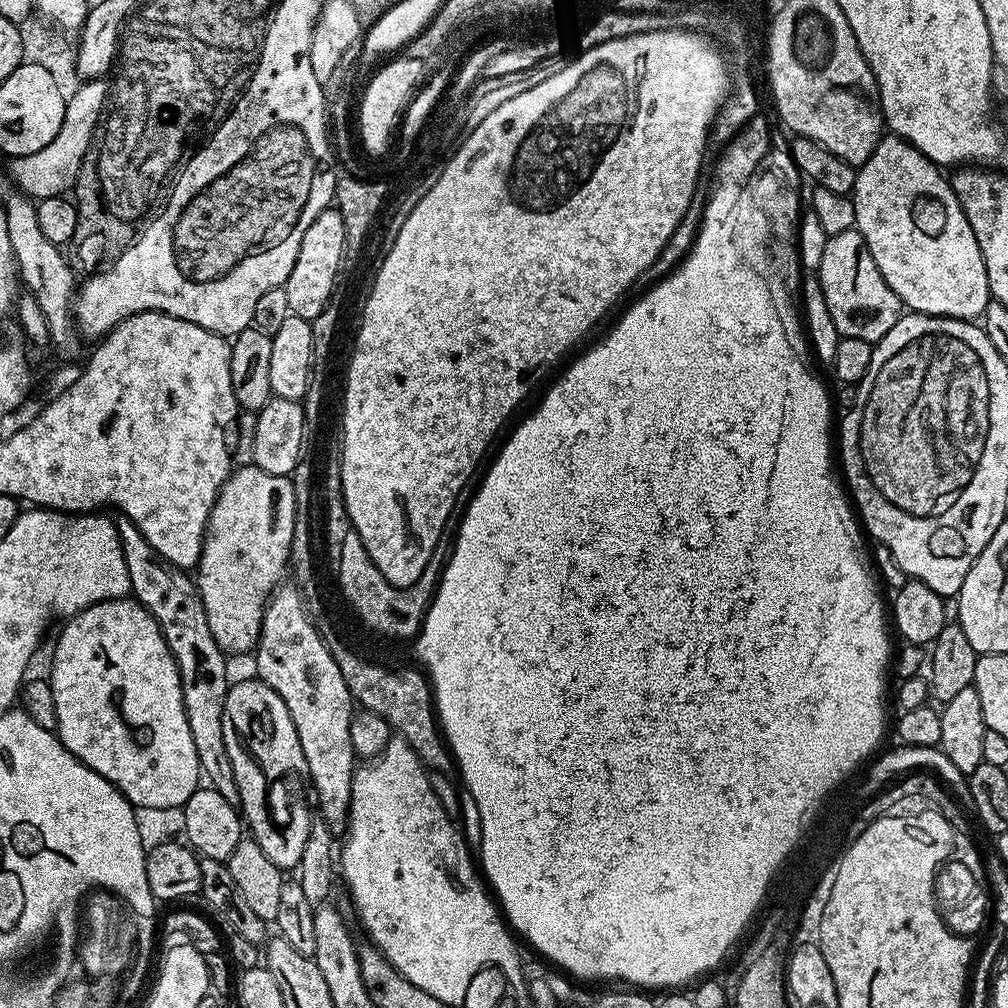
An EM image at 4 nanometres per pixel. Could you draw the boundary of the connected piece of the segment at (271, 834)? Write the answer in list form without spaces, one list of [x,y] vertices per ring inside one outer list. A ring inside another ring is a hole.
[[[259,678],[231,685],[222,710],[222,738],[226,738],[226,754],[230,754],[235,788],[240,795],[239,811],[246,821],[247,831],[248,828],[252,831],[249,832],[251,839],[262,846],[266,858],[270,858],[274,866],[282,870],[295,869],[310,835],[313,813],[308,813],[302,801],[294,801],[284,828],[279,828],[268,813],[268,791],[272,783],[282,779],[291,768],[305,767],[298,730],[294,730],[286,702],[282,702],[282,698],[278,698],[278,694],[274,694],[274,690]]]

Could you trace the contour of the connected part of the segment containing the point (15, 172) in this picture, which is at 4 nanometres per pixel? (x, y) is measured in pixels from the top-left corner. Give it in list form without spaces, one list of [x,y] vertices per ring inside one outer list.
[[[103,79],[83,81],[76,92],[67,97],[64,107],[62,126],[58,134],[42,147],[41,150],[34,151],[33,154],[15,156],[10,161],[10,174],[16,180],[15,184],[25,195],[32,196],[33,199],[41,200],[50,196],[57,196],[65,193],[75,185],[77,174],[80,172],[81,162],[87,148],[92,142],[92,136],[96,131],[96,125],[103,117],[102,110],[106,102],[106,83]]]

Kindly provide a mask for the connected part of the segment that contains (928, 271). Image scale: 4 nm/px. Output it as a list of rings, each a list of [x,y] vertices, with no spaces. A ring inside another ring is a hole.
[[[881,135],[878,146],[874,146],[874,154],[870,154],[870,158],[866,158],[866,162],[856,168],[856,181],[850,193],[854,202],[854,214],[856,215],[855,229],[862,234],[874,262],[882,274],[882,278],[886,278],[890,290],[894,290],[894,294],[898,294],[900,303],[905,309],[912,312],[923,312],[925,316],[949,316],[951,320],[972,322],[983,317],[984,308],[990,299],[986,266],[982,262],[982,250],[978,250],[978,238],[974,238],[974,230],[970,230],[970,222],[966,222],[966,214],[954,194],[949,177],[947,175],[943,176],[940,172],[943,171],[932,161],[925,158],[914,145],[908,144],[898,136]]]

